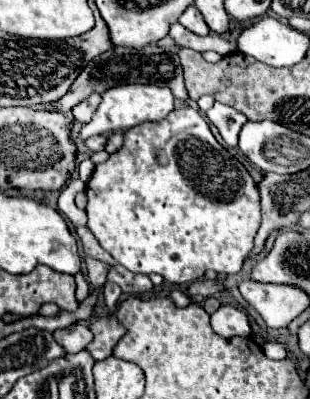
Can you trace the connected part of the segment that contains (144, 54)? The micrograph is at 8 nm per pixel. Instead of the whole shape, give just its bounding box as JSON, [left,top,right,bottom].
[48,45,188,113]

